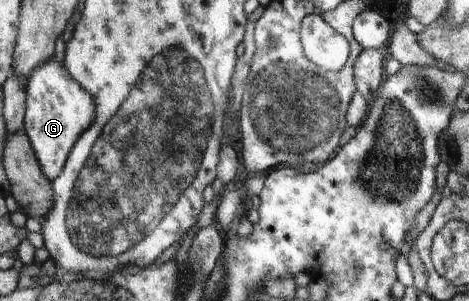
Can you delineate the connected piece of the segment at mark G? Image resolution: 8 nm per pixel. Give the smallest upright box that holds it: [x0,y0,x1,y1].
[23,56,97,182]

